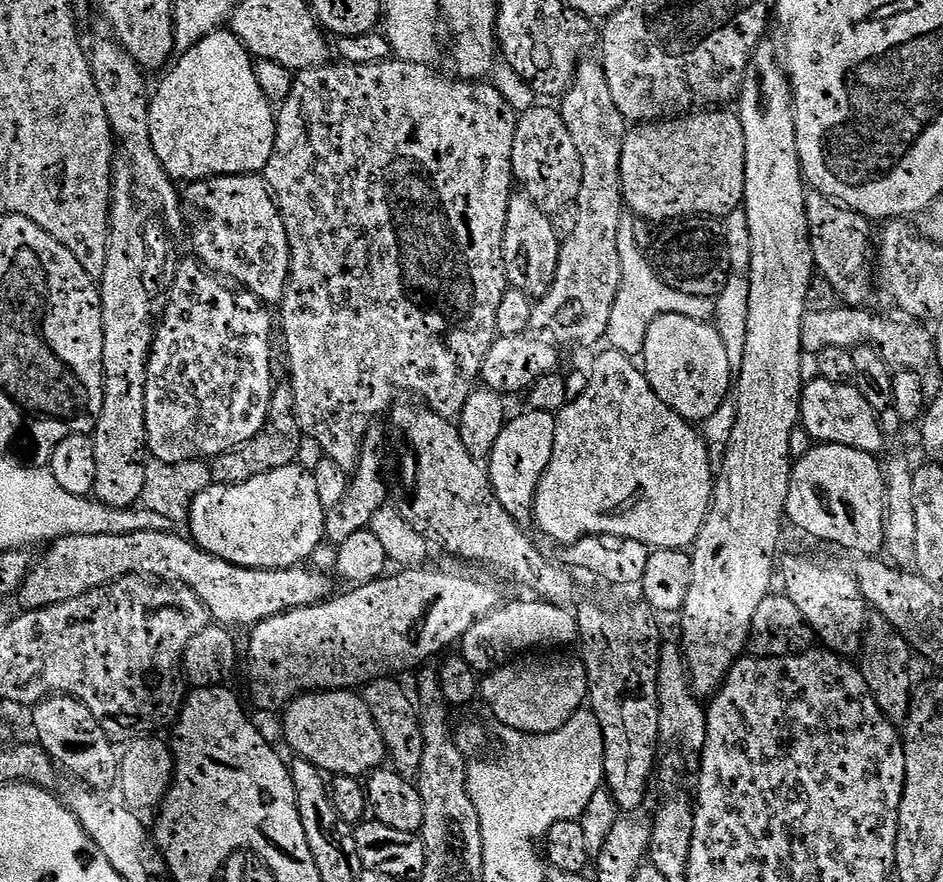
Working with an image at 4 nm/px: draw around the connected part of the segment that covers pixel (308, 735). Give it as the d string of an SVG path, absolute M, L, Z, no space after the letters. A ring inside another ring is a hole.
M352 690L334 692L309 692L301 694L283 709L284 736L295 755L301 760L308 760L325 774L332 776L367 777L385 763L388 751L382 742L382 734L364 704L363 695Z

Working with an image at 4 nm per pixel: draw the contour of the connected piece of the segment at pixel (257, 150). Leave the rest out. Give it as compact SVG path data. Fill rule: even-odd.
M221 30L219 32L211 32L209 36L202 38L202 42L198 42L198 46L194 46L188 52L183 53L179 59L180 61L173 66L172 73L157 88L155 85L154 91L151 93L148 101L148 105L150 106L150 138L152 139L152 149L156 155L156 161L164 167L164 173L173 182L181 182L180 180L195 182L207 180L209 177L214 176L247 176L249 174L263 173L264 167L270 162L272 151L274 150L277 113L274 111L273 104L268 101L266 94L262 92L262 86L258 82L254 57L248 51L248 47L230 30Z

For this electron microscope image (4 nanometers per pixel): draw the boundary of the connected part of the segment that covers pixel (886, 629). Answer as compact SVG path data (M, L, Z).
M879 618L873 619L870 630L865 631L864 634L862 655L859 657L858 667L874 702L882 710L886 719L891 720L897 726L903 725L907 721L908 711L912 705L914 679L912 680L912 672L908 669L908 663L911 660L914 660L914 653L902 638L902 634L893 632L890 622Z

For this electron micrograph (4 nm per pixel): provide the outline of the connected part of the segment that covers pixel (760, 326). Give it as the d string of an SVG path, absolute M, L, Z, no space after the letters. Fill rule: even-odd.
M768 42L761 43L748 63L744 84L738 97L738 115L746 142L746 182L742 209L749 222L750 264L746 273L750 294L746 318L746 346L742 354L742 370L734 380L736 425L730 442L723 449L724 465L714 480L712 507L704 520L696 543L690 549L692 577L690 594L682 609L684 640L682 651L690 684L697 693L715 693L724 683L737 660L745 655L748 632L752 629L758 602L770 594L772 559L780 544L780 523L785 523L788 487L792 477L790 434L800 424L802 391L802 322L807 288L814 277L812 247L806 218L806 181L800 170L796 145L796 99L792 97L792 81L788 79L781 57Z

